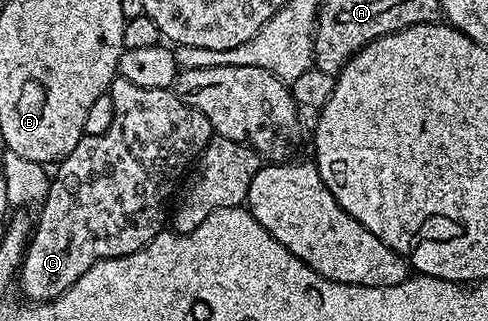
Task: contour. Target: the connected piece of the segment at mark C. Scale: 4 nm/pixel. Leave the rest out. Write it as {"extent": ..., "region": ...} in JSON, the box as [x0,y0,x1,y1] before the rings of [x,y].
{"extent":[20,76,212,303],"region":[[[117,76],[110,85],[108,92],[112,103],[116,107],[116,115],[112,115],[112,127],[108,127],[108,131],[104,131],[104,135],[92,135],[91,137],[83,135],[80,143],[76,143],[76,147],[72,147],[70,154],[63,161],[57,162],[55,169],[58,170],[52,173],[50,190],[46,192],[45,199],[40,203],[39,209],[42,210],[39,211],[38,217],[36,215],[36,224],[33,226],[33,232],[30,234],[26,256],[22,261],[20,270],[22,293],[27,297],[27,302],[41,303],[56,299],[64,291],[68,291],[68,287],[72,287],[72,283],[76,283],[76,279],[80,279],[80,275],[84,275],[84,271],[88,271],[88,267],[92,267],[97,261],[116,259],[120,255],[132,255],[132,251],[141,251],[157,233],[163,232],[164,226],[168,221],[168,205],[166,209],[166,200],[170,196],[170,200],[175,196],[176,190],[180,185],[180,179],[187,176],[188,170],[195,164],[197,157],[204,151],[206,144],[210,142],[212,130],[206,116],[196,106],[184,103],[184,99],[180,99],[174,94],[173,88],[153,89],[152,87],[136,87],[136,83],[128,83],[128,79]]]}

